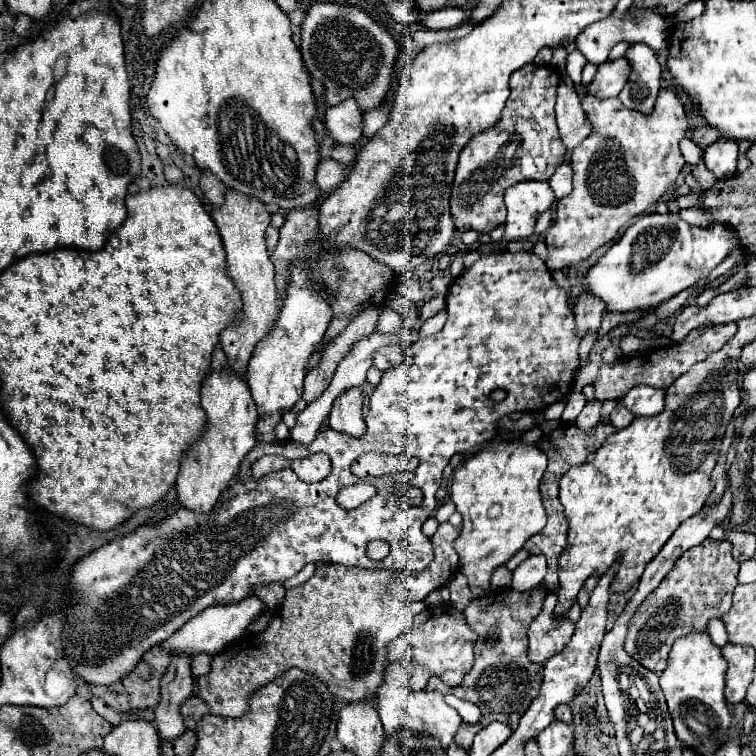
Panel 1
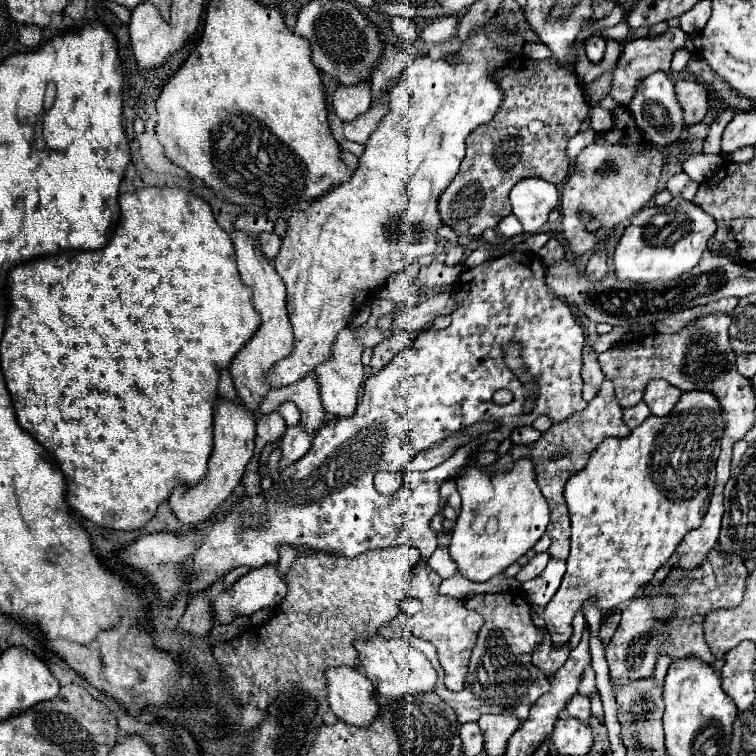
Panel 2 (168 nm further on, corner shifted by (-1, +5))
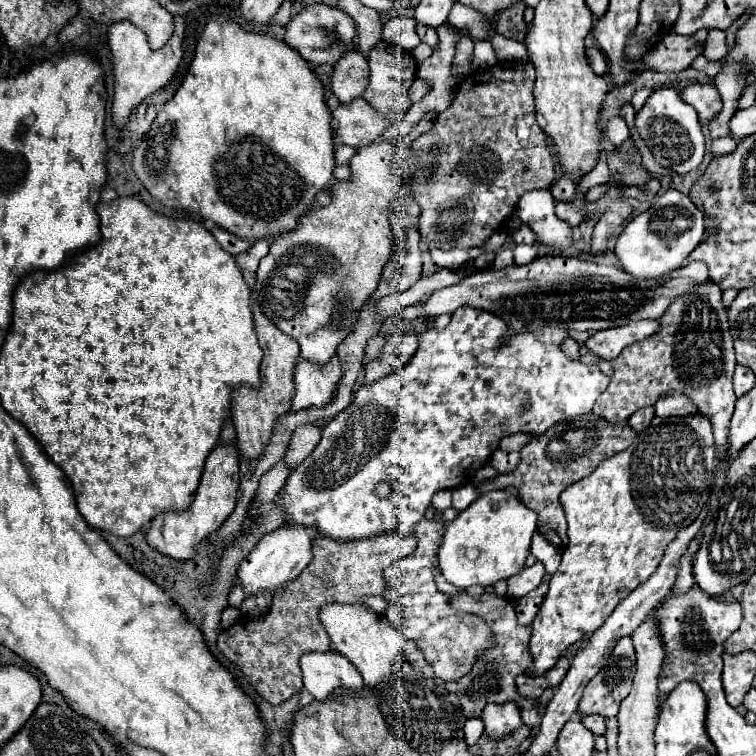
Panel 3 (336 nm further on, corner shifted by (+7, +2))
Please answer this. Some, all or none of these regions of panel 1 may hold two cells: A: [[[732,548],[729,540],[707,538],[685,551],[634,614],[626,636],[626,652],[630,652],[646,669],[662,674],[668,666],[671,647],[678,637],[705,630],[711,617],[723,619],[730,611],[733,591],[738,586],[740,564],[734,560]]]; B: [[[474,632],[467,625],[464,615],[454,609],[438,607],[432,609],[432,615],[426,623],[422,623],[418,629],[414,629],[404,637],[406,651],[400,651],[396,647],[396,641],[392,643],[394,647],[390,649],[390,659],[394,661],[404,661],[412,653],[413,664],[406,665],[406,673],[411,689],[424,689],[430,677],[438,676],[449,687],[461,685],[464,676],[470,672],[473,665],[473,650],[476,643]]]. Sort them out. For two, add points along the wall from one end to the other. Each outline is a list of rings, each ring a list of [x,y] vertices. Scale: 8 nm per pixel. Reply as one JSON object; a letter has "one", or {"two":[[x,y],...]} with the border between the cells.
{"A":"one","B":"one"}

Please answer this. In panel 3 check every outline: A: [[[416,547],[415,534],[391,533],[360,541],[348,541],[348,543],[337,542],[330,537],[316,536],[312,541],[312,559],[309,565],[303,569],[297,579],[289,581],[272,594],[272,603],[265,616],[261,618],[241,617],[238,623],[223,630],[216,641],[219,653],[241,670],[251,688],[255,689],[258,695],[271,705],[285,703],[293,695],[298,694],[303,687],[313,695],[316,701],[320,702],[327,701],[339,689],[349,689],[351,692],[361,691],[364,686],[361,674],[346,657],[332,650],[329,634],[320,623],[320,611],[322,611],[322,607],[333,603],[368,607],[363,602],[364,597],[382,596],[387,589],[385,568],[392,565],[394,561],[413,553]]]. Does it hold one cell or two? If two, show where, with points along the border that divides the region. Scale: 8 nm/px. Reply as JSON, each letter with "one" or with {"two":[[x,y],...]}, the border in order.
{"A":{"two":[[331,650],[326,652],[307,651],[299,659],[301,683],[304,686]]}}

